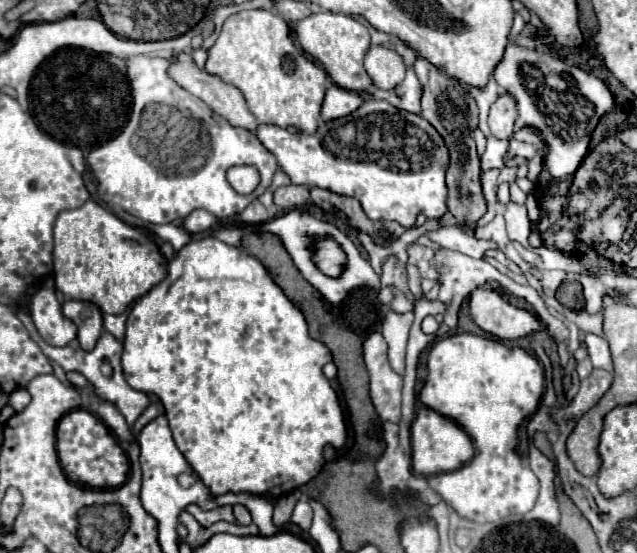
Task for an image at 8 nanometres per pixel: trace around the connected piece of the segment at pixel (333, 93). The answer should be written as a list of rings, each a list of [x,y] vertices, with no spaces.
[[[330,85],[322,105],[322,119],[332,121],[338,117],[344,117],[346,113],[352,113],[354,109],[358,109],[360,105],[362,105],[362,97],[358,93],[342,89],[338,85]]]

